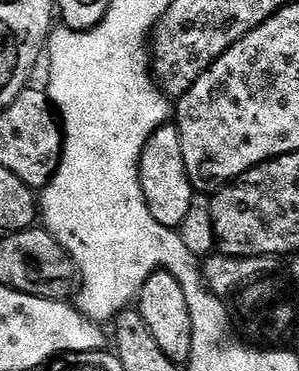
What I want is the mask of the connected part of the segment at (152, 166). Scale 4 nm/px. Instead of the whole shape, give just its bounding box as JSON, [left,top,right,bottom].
[140,123,194,229]

